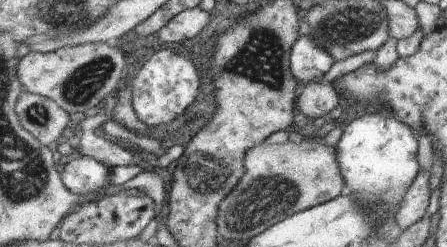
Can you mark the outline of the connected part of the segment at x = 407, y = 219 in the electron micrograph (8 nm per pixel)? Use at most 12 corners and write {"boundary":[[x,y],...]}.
{"boundary":[[430,171],[419,172],[394,219],[402,231],[420,221],[431,194]]}

